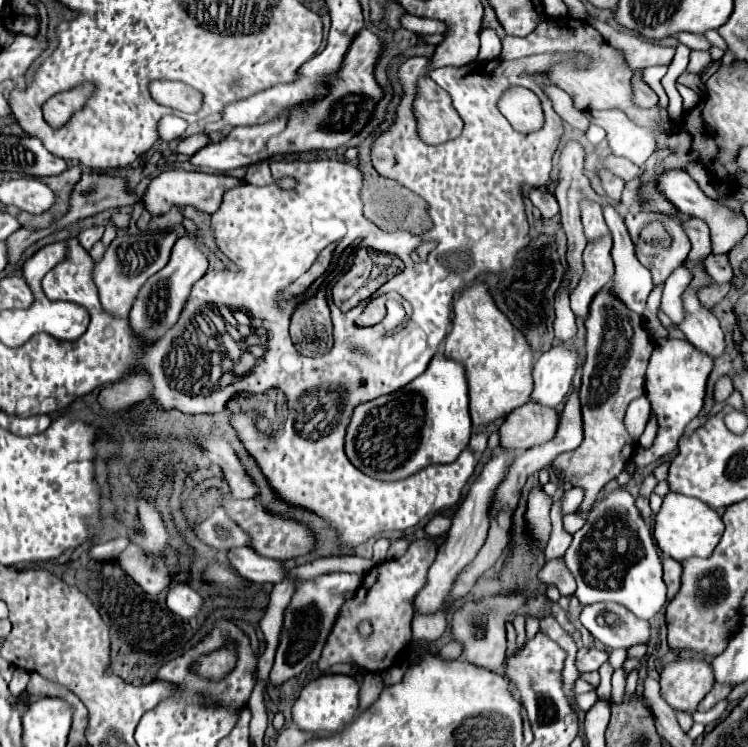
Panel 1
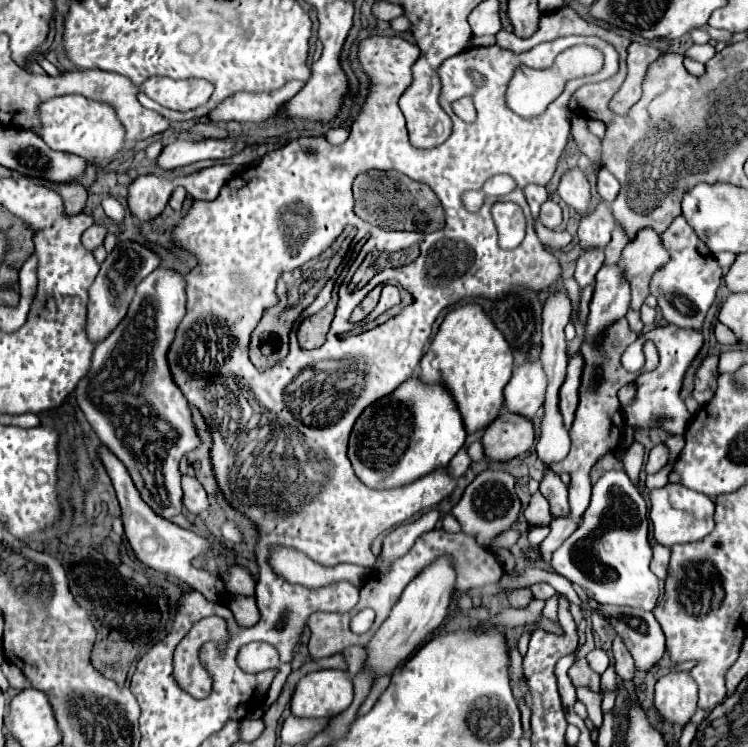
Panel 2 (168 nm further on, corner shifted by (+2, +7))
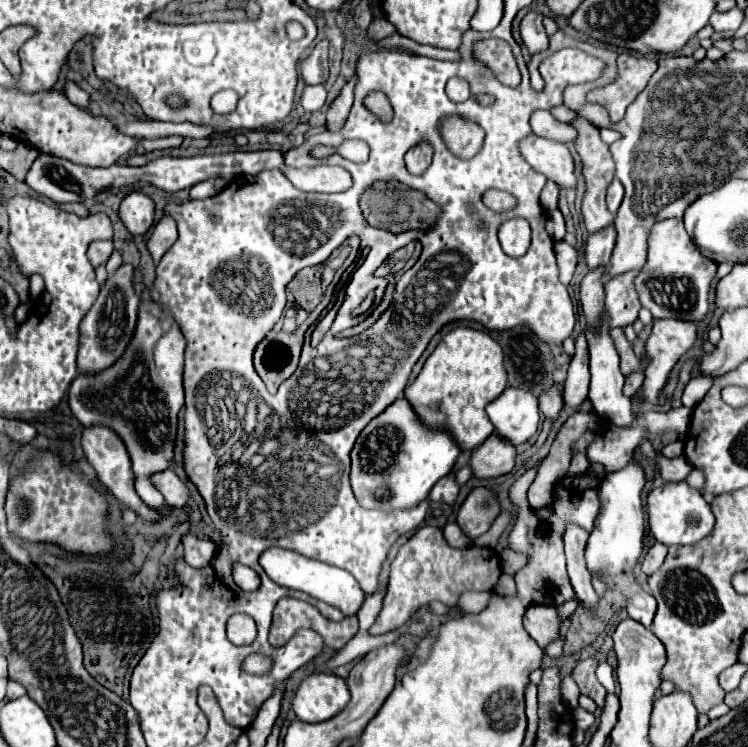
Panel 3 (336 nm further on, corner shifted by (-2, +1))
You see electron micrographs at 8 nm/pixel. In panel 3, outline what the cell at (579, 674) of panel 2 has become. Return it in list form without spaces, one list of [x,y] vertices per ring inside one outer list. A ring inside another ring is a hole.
[[[594,658],[592,660],[584,660],[584,662],[580,662],[574,668],[572,674],[574,674],[574,678],[576,678],[578,686],[580,686],[580,692],[592,698],[598,708],[603,708],[608,692],[596,680],[596,666],[598,666],[598,660],[594,660]]]

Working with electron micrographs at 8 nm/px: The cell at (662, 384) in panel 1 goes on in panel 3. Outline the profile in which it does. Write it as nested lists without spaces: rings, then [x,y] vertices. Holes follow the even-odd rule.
[[[674,318],[654,320],[652,334],[646,342],[644,354],[650,358],[646,368],[644,380],[644,396],[650,402],[658,402],[658,394],[668,380],[668,374],[676,360],[692,348],[696,340],[696,324],[694,322],[680,322]]]

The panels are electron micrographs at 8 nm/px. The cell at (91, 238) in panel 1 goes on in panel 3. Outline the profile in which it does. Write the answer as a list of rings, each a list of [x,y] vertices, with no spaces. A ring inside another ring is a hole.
[[[98,240],[98,242],[92,242],[90,248],[88,248],[88,260],[94,268],[106,264],[106,260],[110,258],[112,254],[112,240]]]

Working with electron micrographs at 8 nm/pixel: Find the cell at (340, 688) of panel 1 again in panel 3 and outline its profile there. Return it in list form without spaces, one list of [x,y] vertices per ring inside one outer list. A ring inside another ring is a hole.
[[[310,674],[292,698],[292,710],[302,722],[324,722],[344,710],[350,700],[346,682],[334,674]]]

